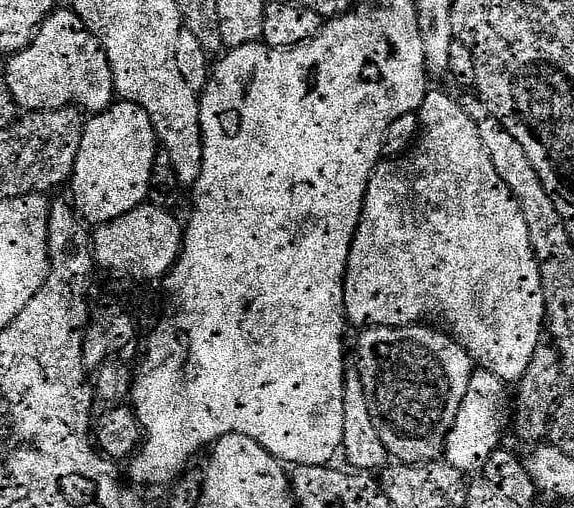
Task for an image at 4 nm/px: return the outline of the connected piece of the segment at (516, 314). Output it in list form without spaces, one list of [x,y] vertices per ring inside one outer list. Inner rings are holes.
[[[428,90],[425,101],[418,109],[419,134],[413,146],[398,157],[384,158],[373,169],[369,177],[369,185],[363,202],[363,215],[359,219],[359,228],[355,230],[355,240],[351,243],[351,252],[347,262],[347,275],[343,278],[343,304],[347,310],[347,322],[352,328],[369,327],[413,327],[424,321],[440,319],[452,332],[455,342],[460,343],[467,351],[472,364],[481,370],[488,370],[508,385],[518,384],[525,377],[529,365],[533,361],[533,353],[541,345],[545,335],[547,310],[545,309],[545,293],[539,266],[535,260],[535,250],[529,241],[529,225],[525,225],[525,217],[521,213],[519,203],[511,195],[511,190],[501,181],[497,169],[493,169],[493,161],[481,141],[481,133],[469,113],[465,113],[462,102],[458,98],[446,95],[443,91]]]

